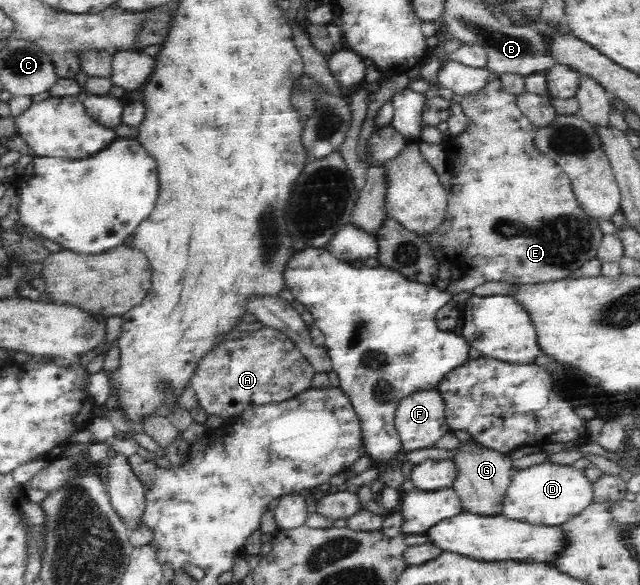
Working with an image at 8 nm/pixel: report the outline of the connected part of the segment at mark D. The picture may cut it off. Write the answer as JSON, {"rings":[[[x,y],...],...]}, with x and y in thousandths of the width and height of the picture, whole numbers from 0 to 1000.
{"rings":[[[848,790],[803,805],[786,851],[784,880],[830,897],[883,897],[925,862],[927,827],[913,809],[894,797]]]}

